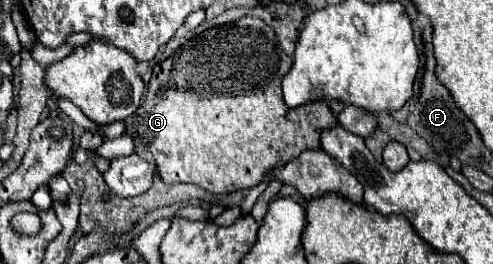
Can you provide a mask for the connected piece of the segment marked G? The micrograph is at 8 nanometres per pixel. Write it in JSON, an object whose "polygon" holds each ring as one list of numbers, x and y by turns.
{"polygon":[[244,16,236,22,204,30,154,66,138,112,126,118,126,134,134,140,134,146,142,156,152,156,164,182,196,184,210,194,236,192,254,188,270,168,286,166,304,150,322,148,320,134,322,130,328,130,332,122,336,126,336,116,328,102,320,100,300,108,288,108,284,104,280,80,292,68,292,58,284,54,280,44,264,42,278,42,274,30,260,18]]}

